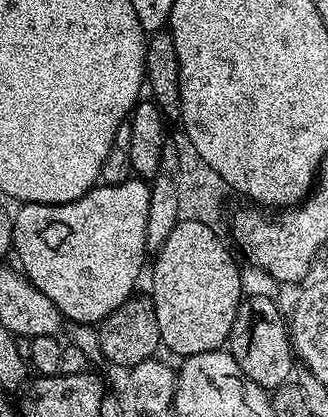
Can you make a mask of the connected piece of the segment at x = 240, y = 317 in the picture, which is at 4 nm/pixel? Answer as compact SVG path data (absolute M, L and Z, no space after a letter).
M252 295L241 298L240 308L234 317L232 332L226 344L233 359L241 366L242 373L265 391L272 393L277 387L289 382L294 366L294 352L290 327L286 315L268 295Z

